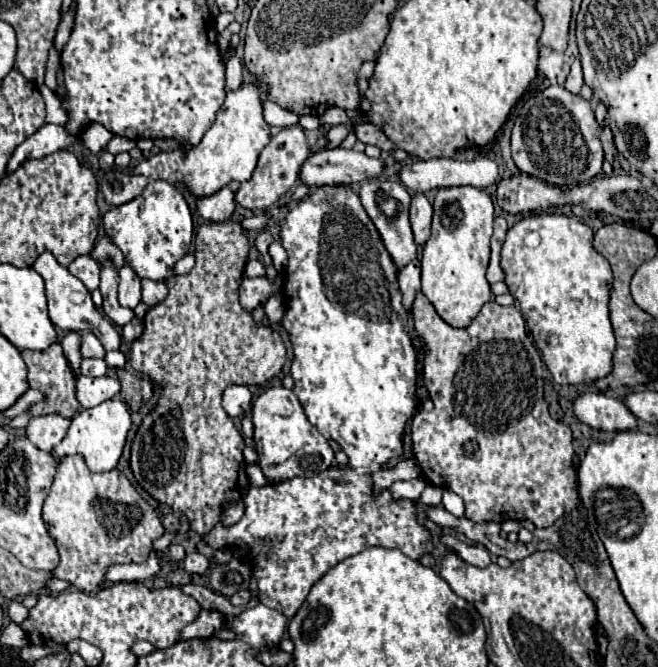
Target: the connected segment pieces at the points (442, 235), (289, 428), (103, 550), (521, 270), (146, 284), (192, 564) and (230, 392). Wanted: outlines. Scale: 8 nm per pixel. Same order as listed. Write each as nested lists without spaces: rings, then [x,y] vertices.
[[[446,187],[434,197],[432,237],[426,241],[420,261],[422,293],[434,305],[436,313],[452,327],[468,327],[482,305],[492,299],[486,281],[492,221],[492,199],[476,187]]]
[[[270,387],[252,405],[254,443],[258,465],[268,483],[278,483],[292,477],[314,477],[334,463],[334,451],[328,441],[308,423],[294,391],[286,387]]]
[[[70,455],[60,463],[52,489],[44,501],[42,519],[60,553],[60,563],[52,571],[52,575],[86,593],[96,591],[106,581],[106,571],[112,565],[144,563],[152,551],[152,543],[164,533],[158,513],[136,493],[136,489],[120,471],[112,469],[108,473],[92,473],[88,471],[82,455]]]
[[[568,215],[524,217],[508,229],[500,265],[554,381],[580,385],[606,377],[616,347],[608,317],[612,269],[594,251],[592,229]]]
[[[142,279],[142,301],[148,307],[154,307],[158,303],[162,303],[168,295],[168,287],[160,281],[150,281],[150,279]]]
[[[188,553],[186,559],[184,559],[184,569],[188,573],[202,575],[202,573],[206,573],[210,569],[210,565],[212,565],[212,559],[206,557],[206,555],[200,555],[200,553]]]
[[[230,385],[222,395],[222,407],[230,417],[242,417],[250,409],[250,389],[246,385]]]

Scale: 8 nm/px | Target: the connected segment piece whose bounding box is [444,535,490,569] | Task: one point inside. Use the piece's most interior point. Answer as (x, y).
(476, 555)

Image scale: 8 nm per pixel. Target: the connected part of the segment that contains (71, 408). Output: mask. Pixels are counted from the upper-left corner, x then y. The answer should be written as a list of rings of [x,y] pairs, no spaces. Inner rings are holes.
[[[52,343],[48,349],[44,351],[32,351],[32,349],[26,349],[22,351],[22,357],[28,365],[28,383],[32,389],[38,389],[46,395],[46,401],[44,403],[36,403],[30,407],[30,415],[36,417],[36,415],[46,415],[46,413],[60,413],[64,417],[74,417],[74,413],[80,409],[80,403],[76,399],[76,375],[74,371],[70,369],[64,353],[62,353],[62,347],[60,343]]]

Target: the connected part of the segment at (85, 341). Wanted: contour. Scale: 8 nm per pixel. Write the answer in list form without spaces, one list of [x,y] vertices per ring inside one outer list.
[[[84,333],[82,335],[82,345],[80,345],[83,358],[101,358],[105,357],[106,351],[94,333]]]

